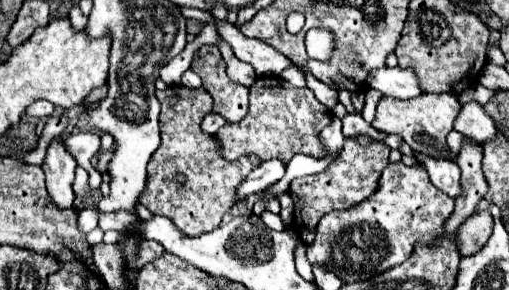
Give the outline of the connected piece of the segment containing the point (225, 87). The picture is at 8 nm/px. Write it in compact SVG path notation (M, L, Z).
M204 45L194 53L190 69L200 75L202 87L212 95L212 113L234 123L248 111L248 89L230 81L226 63L216 45Z

